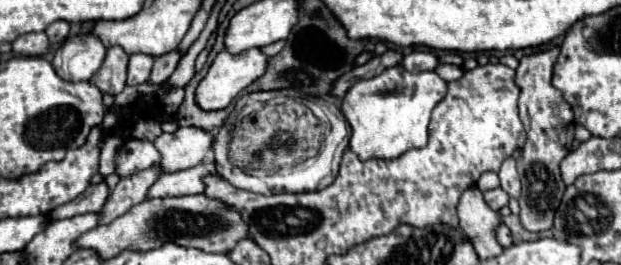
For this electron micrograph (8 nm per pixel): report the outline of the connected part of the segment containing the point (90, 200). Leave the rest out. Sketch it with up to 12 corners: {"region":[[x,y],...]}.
{"region":[[107,183],[91,185],[51,213],[55,219],[97,213],[109,199]]}

